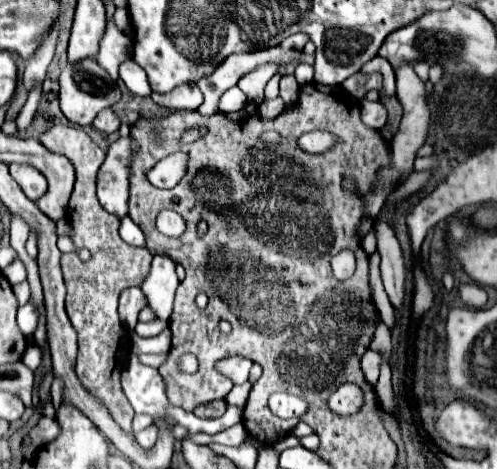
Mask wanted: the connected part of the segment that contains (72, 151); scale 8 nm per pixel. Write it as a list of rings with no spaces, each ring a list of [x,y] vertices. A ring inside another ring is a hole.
[[[55,125],[39,139],[49,151],[61,153],[69,157],[69,161],[75,165],[77,181],[75,189],[69,201],[67,215],[73,223],[73,243],[79,249],[87,249],[91,257],[87,261],[81,261],[77,253],[63,253],[61,255],[61,271],[67,287],[67,299],[65,309],[67,315],[79,335],[79,353],[77,353],[77,365],[75,373],[81,385],[103,405],[107,407],[109,415],[117,421],[117,425],[133,433],[131,421],[133,421],[133,407],[127,401],[123,389],[121,389],[121,371],[127,363],[129,355],[125,349],[125,329],[121,325],[119,313],[117,313],[117,301],[123,289],[141,285],[145,281],[145,275],[149,275],[151,259],[153,255],[147,249],[137,249],[127,245],[119,237],[119,217],[107,213],[95,195],[95,177],[105,161],[105,151],[97,147],[97,143],[91,141],[91,137],[77,127],[69,125]]]

